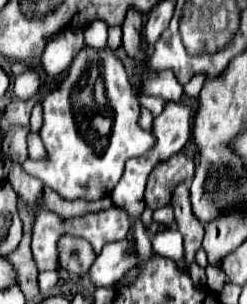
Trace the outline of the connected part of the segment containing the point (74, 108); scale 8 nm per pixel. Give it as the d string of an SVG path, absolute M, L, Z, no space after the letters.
M83 48L73 58L67 70L67 80L63 80L63 88L59 88L59 92L51 92L51 96L43 100L43 128L39 134L47 148L47 162L25 162L23 168L31 176L39 178L45 186L51 186L65 200L99 200L109 196L121 178L121 170L127 158L141 156L147 152L147 148L151 148L151 144L155 144L151 132L143 130L137 124L137 118L139 102L121 60L107 50Z

